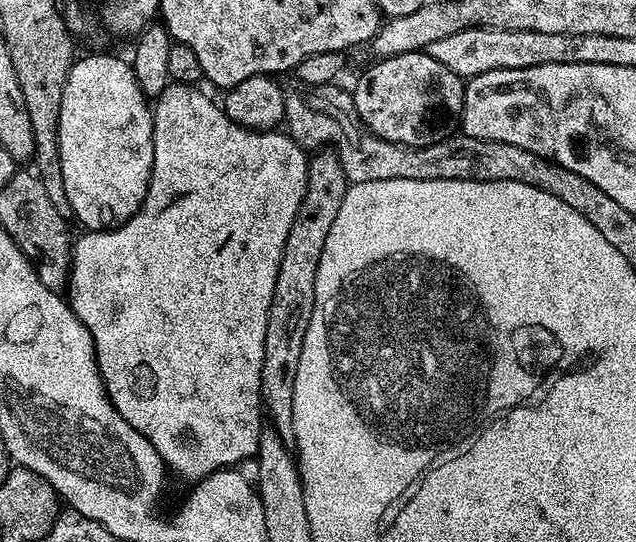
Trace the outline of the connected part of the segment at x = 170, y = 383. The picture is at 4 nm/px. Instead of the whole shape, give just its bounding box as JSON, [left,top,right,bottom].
[66,82,309,484]

